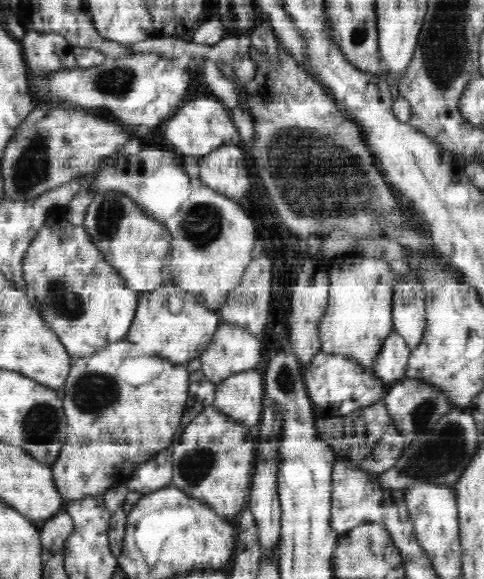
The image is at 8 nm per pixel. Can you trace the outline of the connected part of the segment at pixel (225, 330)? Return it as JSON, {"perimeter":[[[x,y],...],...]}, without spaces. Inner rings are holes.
{"perimeter":[[[223,319],[220,320],[210,345],[199,358],[201,359],[201,369],[206,376],[206,380],[218,387],[222,381],[226,381],[227,377],[232,374],[240,373],[241,370],[258,368],[262,360],[260,353],[262,353],[260,337],[251,334],[243,326],[237,326],[235,323]]]}

